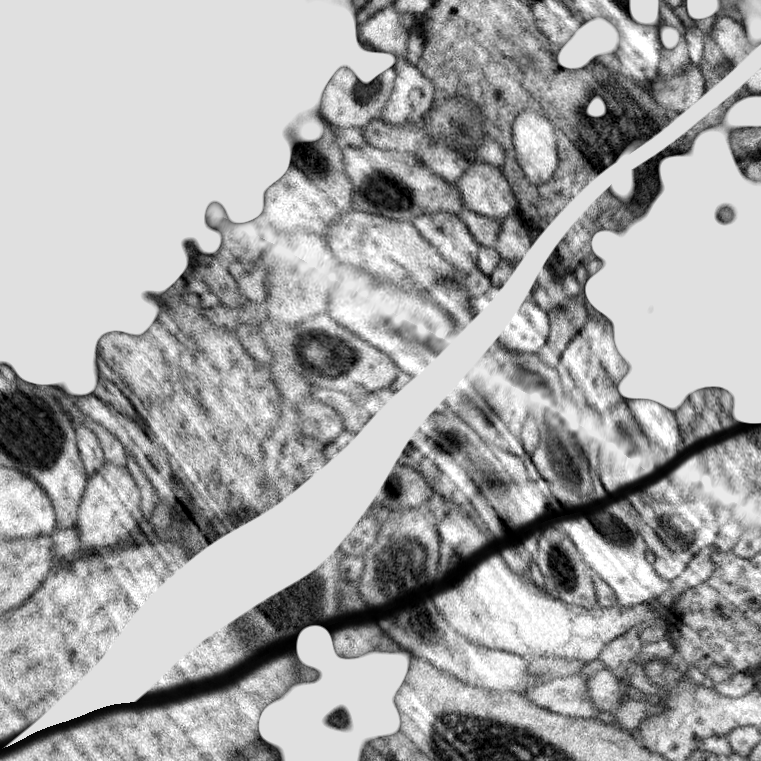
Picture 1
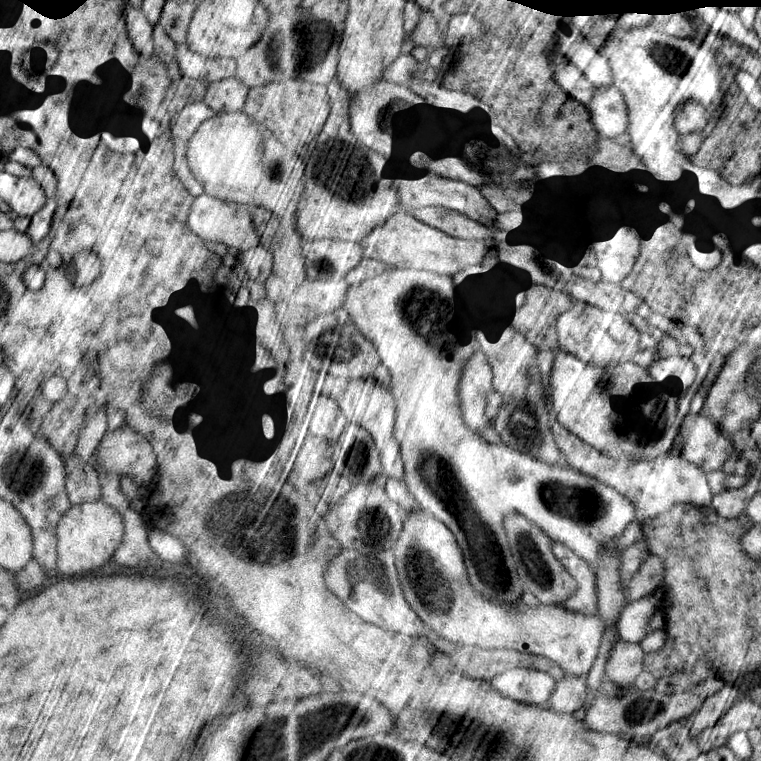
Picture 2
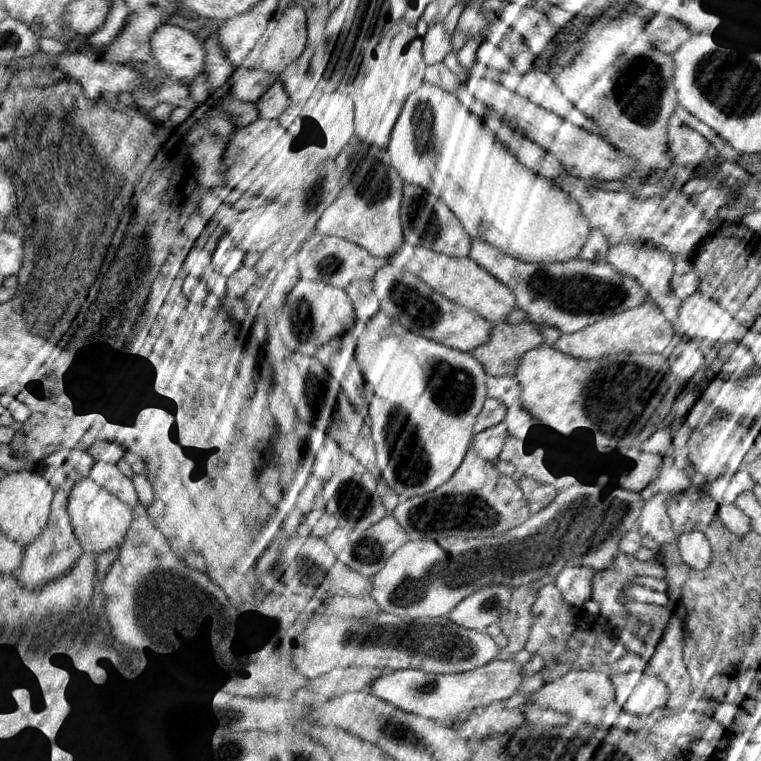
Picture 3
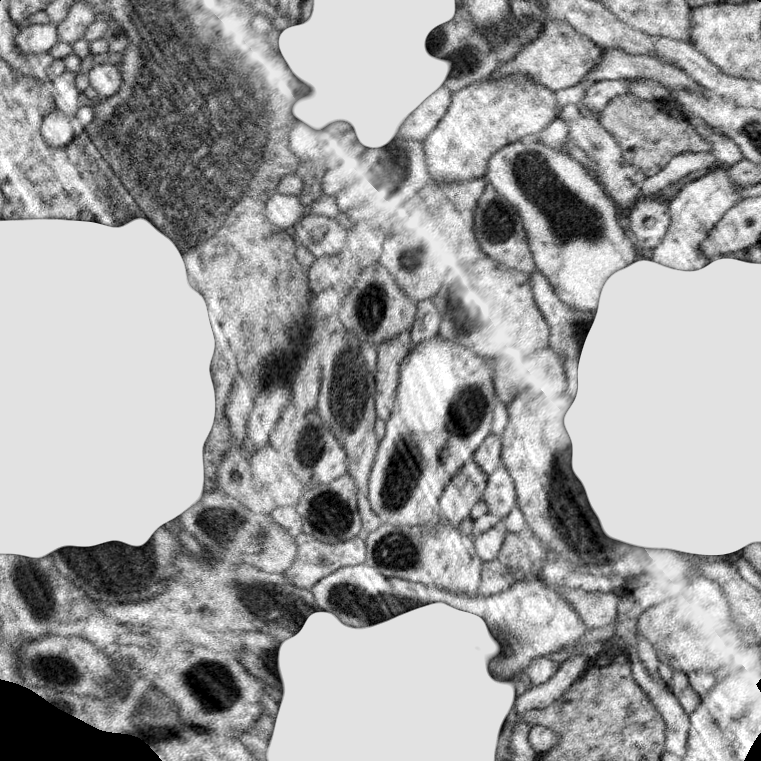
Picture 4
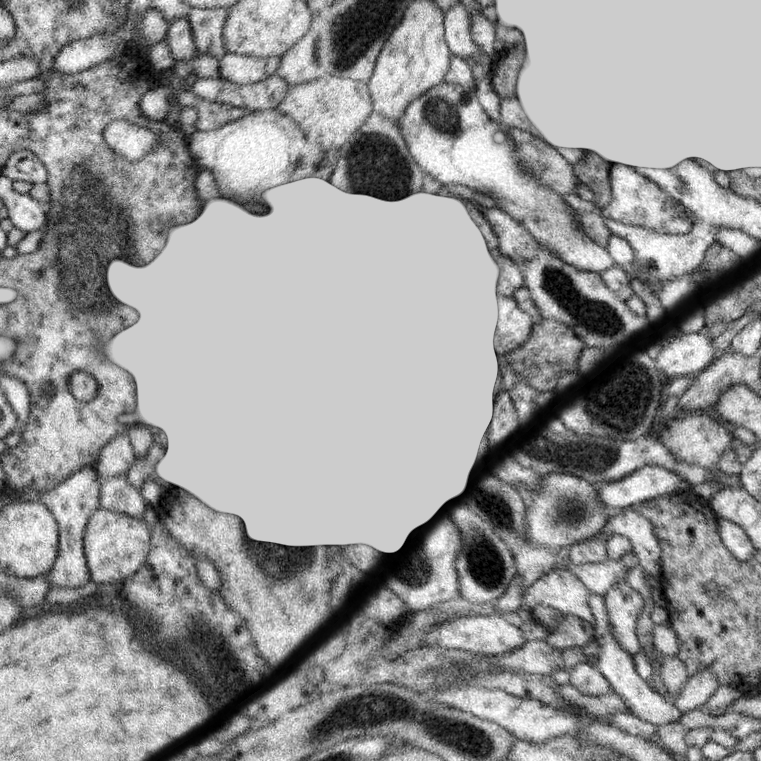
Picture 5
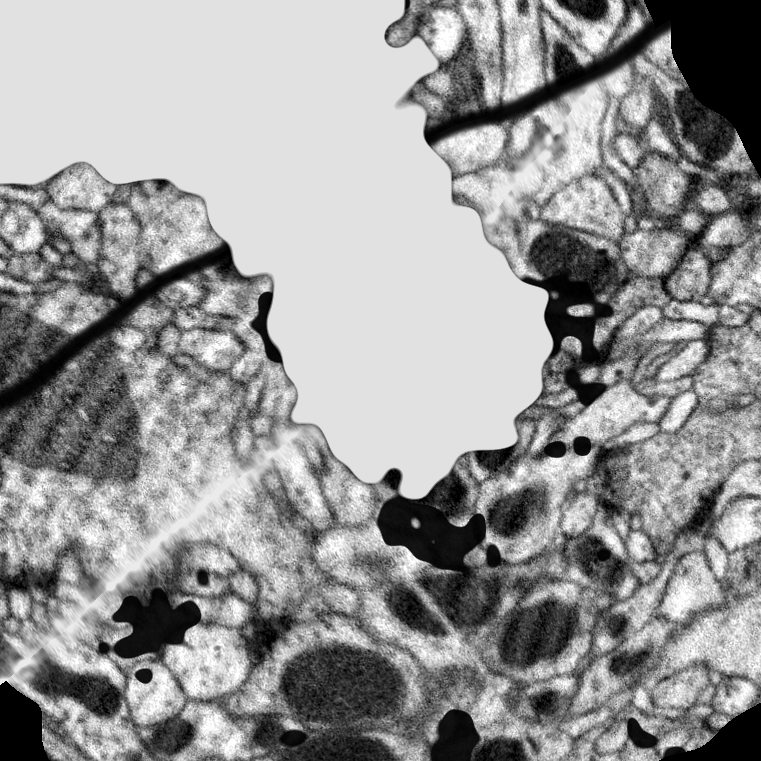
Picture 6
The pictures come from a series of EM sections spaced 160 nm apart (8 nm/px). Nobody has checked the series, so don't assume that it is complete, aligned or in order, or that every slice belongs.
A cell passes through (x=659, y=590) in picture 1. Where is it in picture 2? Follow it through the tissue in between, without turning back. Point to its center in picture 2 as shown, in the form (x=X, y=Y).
(x=421, y=330)

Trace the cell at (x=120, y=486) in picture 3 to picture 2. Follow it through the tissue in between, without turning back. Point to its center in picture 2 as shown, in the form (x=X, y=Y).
(x=81, y=485)

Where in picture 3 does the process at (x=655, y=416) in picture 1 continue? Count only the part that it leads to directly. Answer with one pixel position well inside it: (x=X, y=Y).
(x=731, y=359)

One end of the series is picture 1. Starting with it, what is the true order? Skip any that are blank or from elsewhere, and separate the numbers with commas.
1, 2, 5, 3, 4, 6

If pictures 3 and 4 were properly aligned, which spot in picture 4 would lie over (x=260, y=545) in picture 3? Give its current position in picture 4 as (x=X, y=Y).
(x=217, y=505)

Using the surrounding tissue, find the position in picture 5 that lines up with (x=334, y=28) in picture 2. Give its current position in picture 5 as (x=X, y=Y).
(x=372, y=21)

